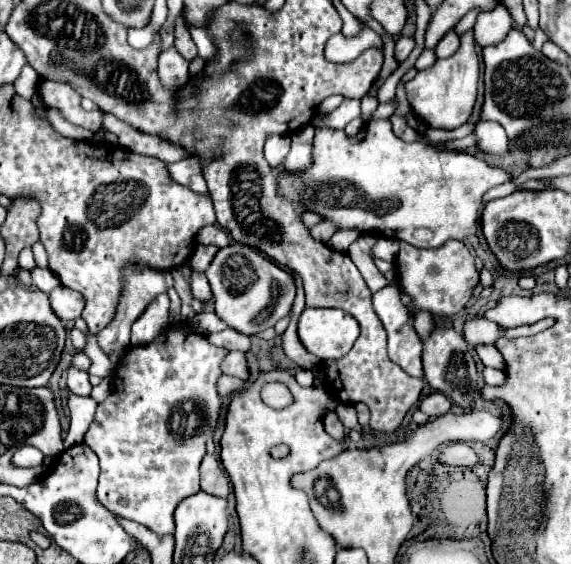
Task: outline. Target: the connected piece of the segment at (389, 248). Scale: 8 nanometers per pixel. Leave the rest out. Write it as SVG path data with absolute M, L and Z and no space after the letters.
M379 237L377 245L373 247L373 257L379 257L384 261L393 263L399 251L399 239L391 237Z

